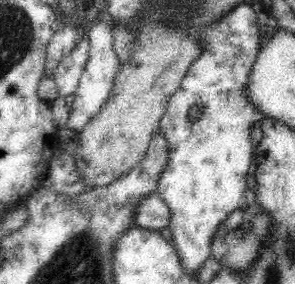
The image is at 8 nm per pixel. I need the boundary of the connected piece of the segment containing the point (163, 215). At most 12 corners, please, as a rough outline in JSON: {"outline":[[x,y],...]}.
{"outline":[[157,192],[134,207],[134,226],[160,230],[169,225],[169,209]]}

